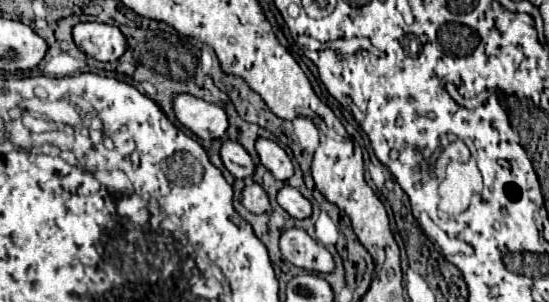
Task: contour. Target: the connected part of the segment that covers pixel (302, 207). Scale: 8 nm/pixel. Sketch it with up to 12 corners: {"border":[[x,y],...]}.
{"border":[[284,186],[278,204],[296,220],[312,216],[312,204],[296,188]]}

